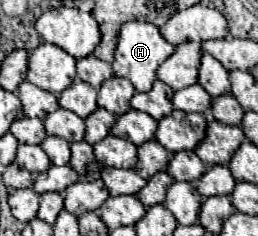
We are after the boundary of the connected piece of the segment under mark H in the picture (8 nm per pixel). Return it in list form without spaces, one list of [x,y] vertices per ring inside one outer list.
[[[142,20],[126,22],[126,24],[122,24],[122,30],[118,34],[118,48],[116,48],[116,56],[112,62],[114,74],[128,78],[138,92],[148,92],[152,88],[152,84],[156,82],[156,70],[168,56],[174,54],[174,50],[176,48],[162,38],[160,30],[154,24],[142,22]]]

